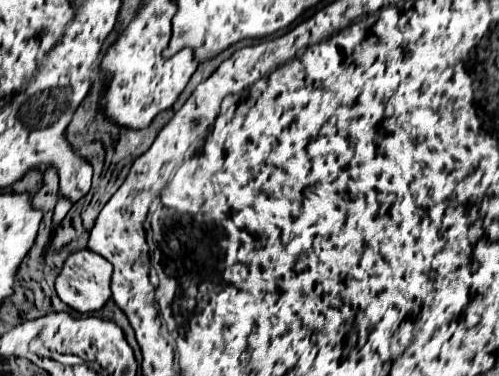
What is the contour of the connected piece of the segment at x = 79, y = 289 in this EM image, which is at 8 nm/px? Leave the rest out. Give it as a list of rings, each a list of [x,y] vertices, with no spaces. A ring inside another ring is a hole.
[[[81,249],[71,253],[63,263],[63,269],[55,281],[55,291],[59,299],[67,303],[73,311],[93,313],[93,311],[99,311],[105,305],[105,301],[111,297],[111,289],[109,289],[111,273],[113,273],[113,267],[107,259],[103,259],[97,253],[91,253],[89,249]]]

